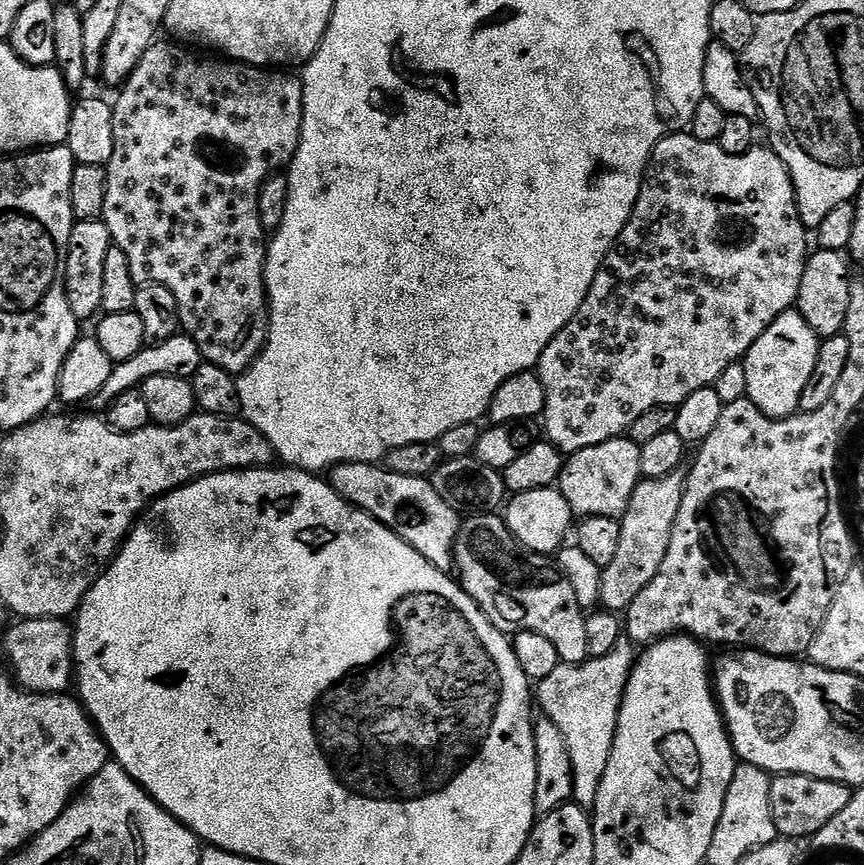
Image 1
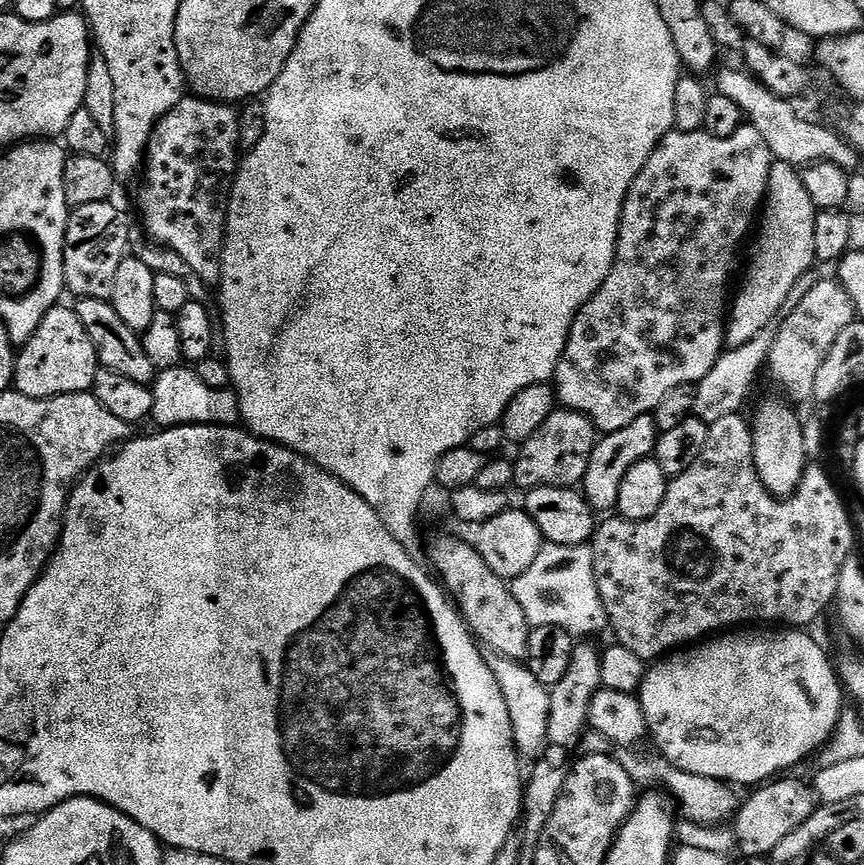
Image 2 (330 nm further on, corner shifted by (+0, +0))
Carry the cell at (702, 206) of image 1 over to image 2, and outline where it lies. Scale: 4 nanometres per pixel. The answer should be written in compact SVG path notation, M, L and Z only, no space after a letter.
M751 126L739 128L737 132L730 134L730 138L714 138L706 131L677 132L675 130L669 132L667 136L662 138L662 142L654 150L654 154L650 154L646 166L642 166L642 174L638 174L638 178L634 178L632 189L628 191L628 197L624 203L624 213L620 219L620 237L616 243L616 261L612 263L610 274L606 278L606 282L602 282L602 286L599 290L584 303L582 310L574 318L572 329L570 330L568 341L566 342L566 350L562 354L562 358L556 367L556 375L554 377L556 398L567 411L581 412L586 419L592 421L592 425L596 428L597 433L607 434L614 430L622 430L622 426L630 426L630 422L634 422L634 418L642 418L643 416L655 412L658 402L662 402L662 398L666 398L666 394L670 394L670 390L678 390L678 386L686 386L687 384L698 385L700 381L710 374L710 370L713 370L714 364L718 362L720 356L726 351L724 333L726 331L726 325L730 319L730 292L728 296L728 287L732 284L732 275L735 274L736 263L740 260L740 243L747 238L748 231L750 231L749 236L753 231L754 225L758 220L758 213L761 211L764 202L764 197L768 194L768 179L770 178L770 170L772 169L773 163L772 155L766 146L765 140L762 139L762 134L758 134L758 130Z

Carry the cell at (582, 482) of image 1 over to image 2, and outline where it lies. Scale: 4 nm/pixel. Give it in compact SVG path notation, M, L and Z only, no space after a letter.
M651 414L642 418L634 418L630 426L622 426L622 430L614 430L601 435L594 446L594 454L590 454L590 466L586 466L586 474L582 481L582 495L593 512L611 513L618 502L618 494L622 490L622 478L634 467L634 462L649 459L656 451L658 433L656 423Z

